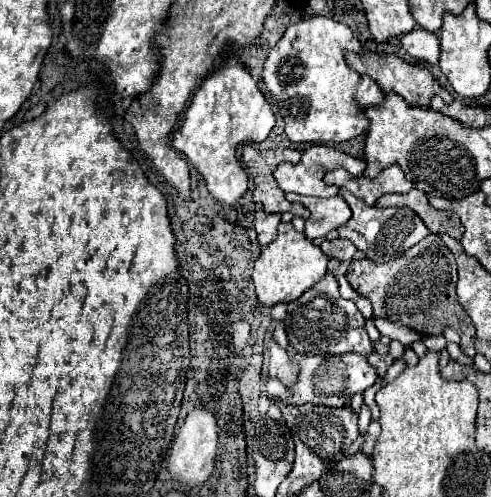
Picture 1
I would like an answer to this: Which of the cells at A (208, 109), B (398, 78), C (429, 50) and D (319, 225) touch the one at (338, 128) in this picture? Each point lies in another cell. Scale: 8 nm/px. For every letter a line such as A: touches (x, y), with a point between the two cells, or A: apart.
A: touches (272, 106)
B: touches (358, 72)
C: apart
D: apart

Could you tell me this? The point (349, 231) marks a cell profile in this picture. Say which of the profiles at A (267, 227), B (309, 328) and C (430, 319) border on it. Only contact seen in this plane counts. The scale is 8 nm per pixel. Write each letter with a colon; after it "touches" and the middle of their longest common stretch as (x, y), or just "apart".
A: apart
B: apart
C: touches (398, 256)

